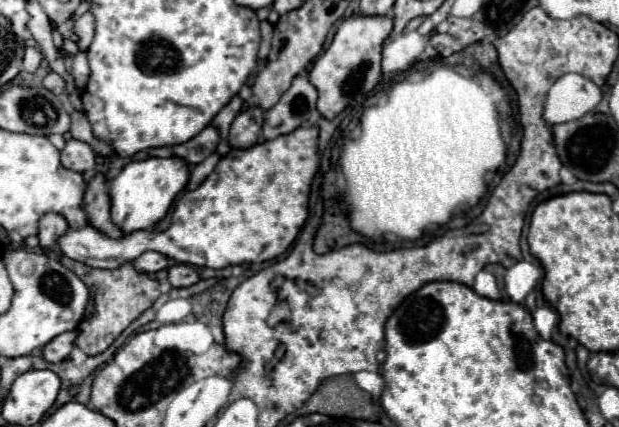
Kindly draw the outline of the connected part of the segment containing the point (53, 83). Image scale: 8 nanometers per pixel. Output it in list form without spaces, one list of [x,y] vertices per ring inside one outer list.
[[[49,71],[47,77],[41,81],[41,85],[47,89],[47,91],[53,91],[55,95],[61,95],[65,91],[65,81],[55,73],[55,71]]]

